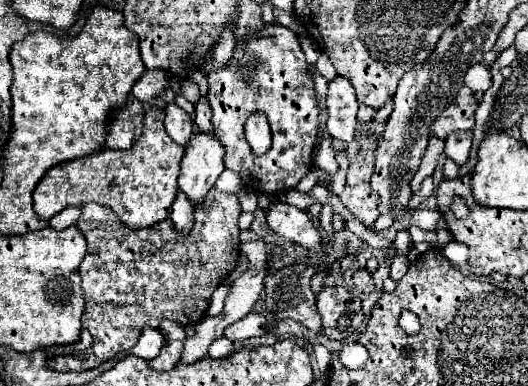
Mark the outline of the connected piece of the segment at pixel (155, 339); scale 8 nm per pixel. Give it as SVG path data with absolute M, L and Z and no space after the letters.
M147 328L147 330L141 330L143 334L139 336L139 342L135 344L135 348L129 350L129 354L137 354L145 360L153 360L155 356L159 356L163 344L165 344L165 338L161 334L161 330L157 328Z

